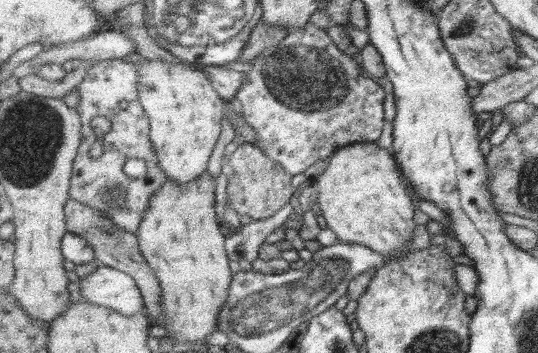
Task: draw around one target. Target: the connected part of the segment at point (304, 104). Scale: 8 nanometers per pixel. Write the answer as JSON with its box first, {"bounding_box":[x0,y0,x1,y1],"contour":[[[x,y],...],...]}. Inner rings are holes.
{"bounding_box":[237,23,387,176],"contour":[[[307,23],[303,28],[290,31],[285,40],[265,50],[253,64],[254,67],[246,72],[246,74],[248,74],[248,83],[241,89],[241,92],[237,94],[237,98],[241,101],[245,119],[247,119],[247,121],[251,123],[251,127],[259,133],[259,142],[257,142],[256,145],[273,157],[274,160],[283,164],[283,167],[291,175],[297,176],[298,174],[304,174],[311,166],[315,166],[319,160],[325,160],[329,157],[332,158],[340,148],[346,147],[347,145],[353,145],[355,143],[374,143],[379,141],[381,136],[383,136],[387,126],[386,88],[382,84],[379,84],[379,82],[375,82],[373,78],[368,78],[361,74],[360,64],[353,56],[339,48],[339,45],[334,41],[334,38],[330,35],[327,28],[320,28],[313,23]]]}

